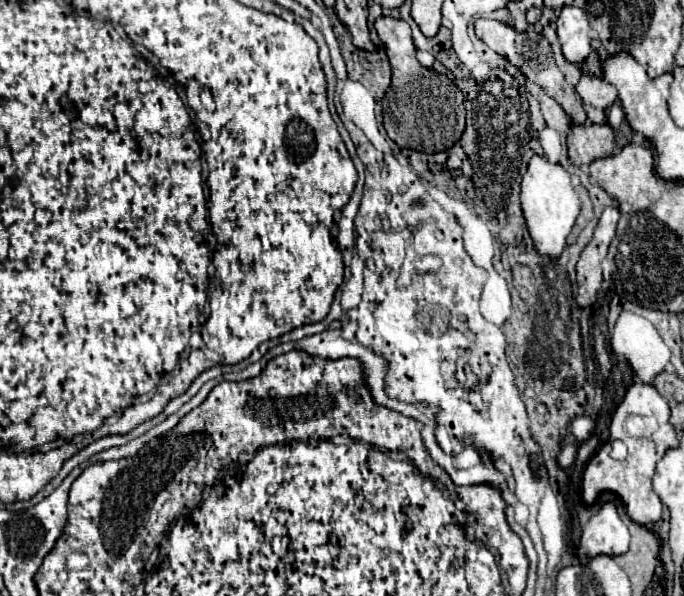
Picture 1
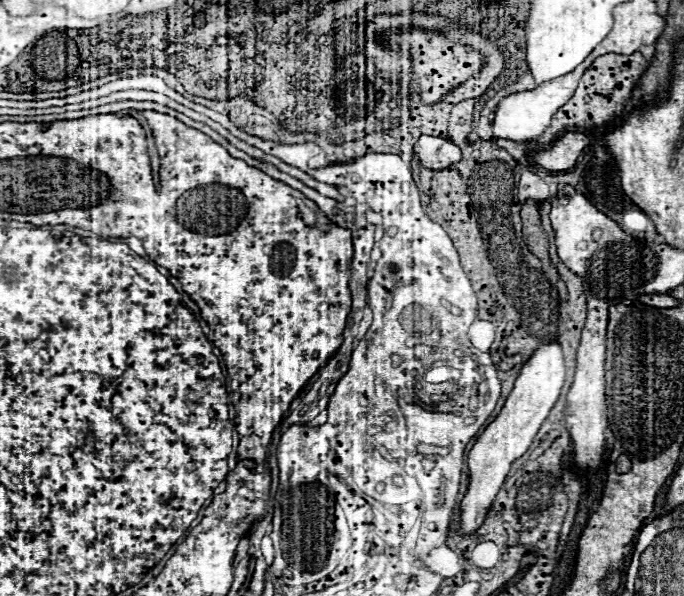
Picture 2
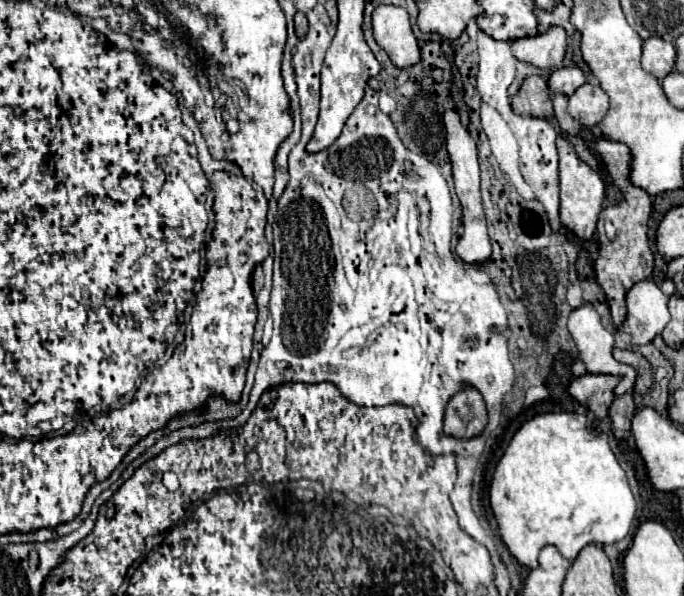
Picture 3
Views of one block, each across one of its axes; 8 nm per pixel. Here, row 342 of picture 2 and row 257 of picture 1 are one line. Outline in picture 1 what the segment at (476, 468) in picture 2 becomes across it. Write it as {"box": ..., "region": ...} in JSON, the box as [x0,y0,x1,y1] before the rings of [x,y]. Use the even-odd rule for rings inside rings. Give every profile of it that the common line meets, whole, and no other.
{"box":[522,156,580,258],"region":[[[532,156],[528,170],[522,178],[522,210],[534,250],[548,258],[558,258],[566,246],[566,236],[570,234],[574,220],[580,212],[580,200],[570,184],[570,174],[560,166],[552,164],[542,156]]]}

